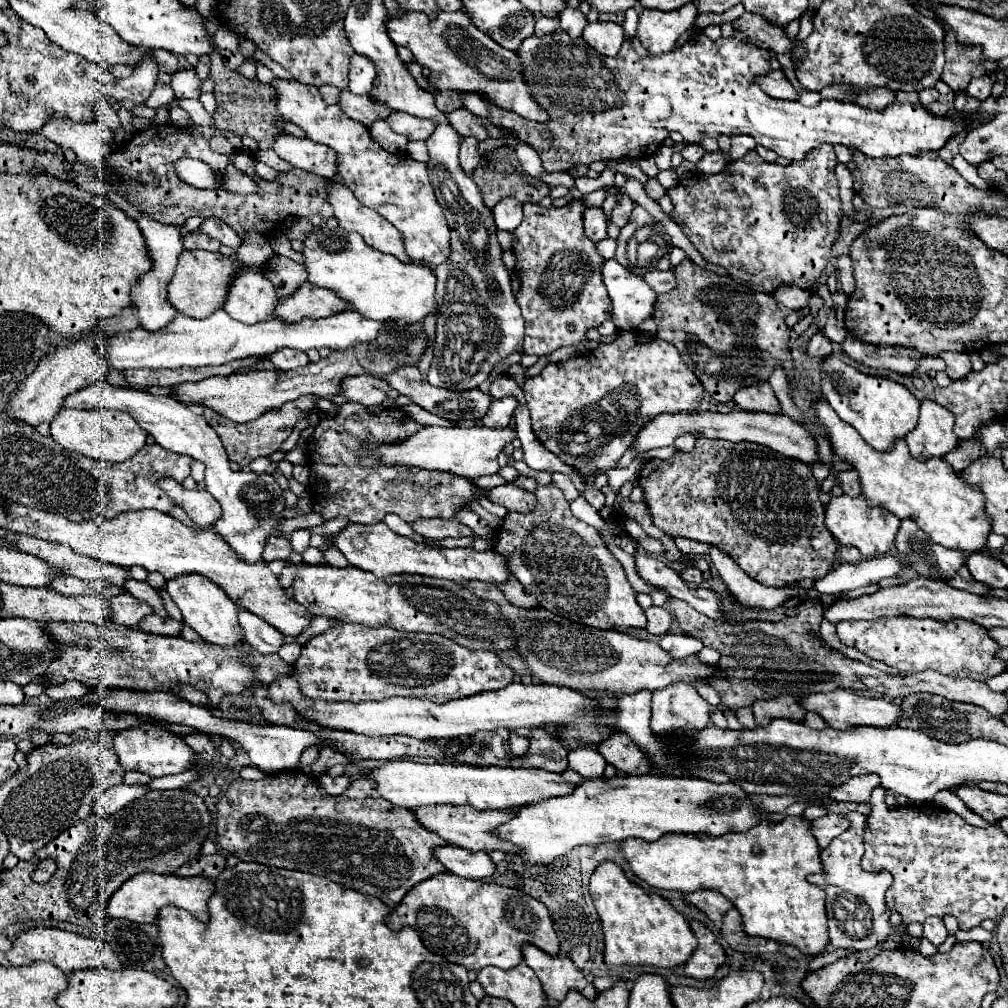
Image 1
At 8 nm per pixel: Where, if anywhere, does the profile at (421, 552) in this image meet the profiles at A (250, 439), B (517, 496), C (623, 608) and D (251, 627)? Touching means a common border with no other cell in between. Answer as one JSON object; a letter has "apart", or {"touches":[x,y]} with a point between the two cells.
{"A":"apart","B":"apart","C":{"touches":[502,557]},"D":"apart"}

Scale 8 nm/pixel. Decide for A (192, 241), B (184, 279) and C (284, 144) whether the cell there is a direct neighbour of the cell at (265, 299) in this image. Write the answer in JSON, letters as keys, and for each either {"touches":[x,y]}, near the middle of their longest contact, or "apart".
{"A":"apart","B":{"touches":[228,284]},"C":"apart"}

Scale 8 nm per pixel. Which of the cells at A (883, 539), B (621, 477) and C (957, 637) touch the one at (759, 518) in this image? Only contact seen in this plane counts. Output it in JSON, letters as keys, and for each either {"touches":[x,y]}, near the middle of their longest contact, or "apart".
{"A":{"touches":[827,528]},"B":{"touches":[639,472]},"C":"apart"}

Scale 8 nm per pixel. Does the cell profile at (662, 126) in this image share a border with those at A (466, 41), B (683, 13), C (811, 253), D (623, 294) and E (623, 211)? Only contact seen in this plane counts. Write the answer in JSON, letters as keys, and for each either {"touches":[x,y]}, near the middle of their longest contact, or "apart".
{"A":{"touches":[529,94]},"B":{"touches":[664,54]},"C":{"touches":[810,150]},"D":"apart","E":"apart"}

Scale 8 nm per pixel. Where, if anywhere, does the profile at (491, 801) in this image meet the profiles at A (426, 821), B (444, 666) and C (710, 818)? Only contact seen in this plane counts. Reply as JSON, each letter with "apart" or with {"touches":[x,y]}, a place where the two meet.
{"A":{"touches":[462,805]},"B":"apart","C":{"touches":[545,797]}}

